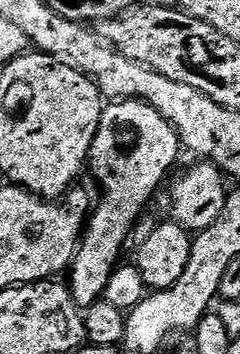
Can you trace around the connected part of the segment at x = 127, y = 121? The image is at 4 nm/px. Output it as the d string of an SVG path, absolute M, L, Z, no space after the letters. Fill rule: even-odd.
M116 101L107 104L102 110L100 127L94 136L94 142L90 148L88 169L94 172L98 185L103 189L102 198L97 198L92 212L89 214L81 241L78 243L78 254L69 267L68 280L70 294L79 306L89 307L105 294L108 281L114 270L123 260L122 248L134 229L134 224L142 217L146 204L154 197L154 192L162 185L162 180L170 173L174 160L180 154L180 134L171 125L156 107L152 107L147 101Z

